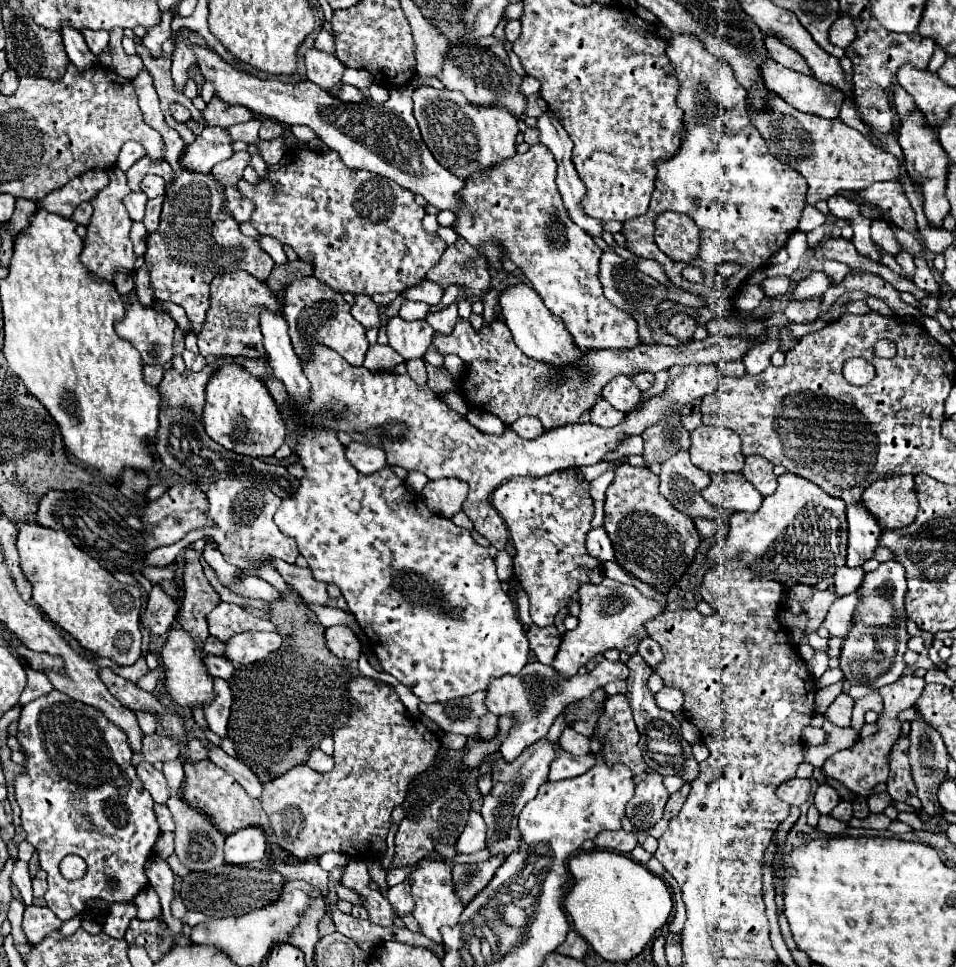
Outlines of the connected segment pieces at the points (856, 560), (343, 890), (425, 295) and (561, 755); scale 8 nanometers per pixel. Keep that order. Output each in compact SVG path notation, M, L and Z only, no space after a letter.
M861 503L847 507L847 521L849 521L847 565L861 567L865 561L873 559L875 549L879 545L881 527Z
M335 885L335 895L337 895L338 900L349 901L353 905L361 905L361 897L342 885Z
M425 279L425 281L421 281L421 285L413 285L413 287L405 289L401 295L403 295L403 299L409 299L409 301L421 301L427 305L435 305L441 299L443 289Z
M563 749L557 751L557 757L551 761L549 769L549 781L563 781L569 777L577 777L585 771L589 771L595 763L595 757L583 755L583 757L573 757L571 753L565 753Z

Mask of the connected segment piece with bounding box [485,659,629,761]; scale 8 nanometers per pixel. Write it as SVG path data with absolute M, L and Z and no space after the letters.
M603 659L593 671L585 675L575 675L571 679L555 679L555 673L549 665L533 661L533 663L527 663L517 675L505 675L505 677L493 679L487 687L487 697L485 697L487 711L491 711L493 715L511 715L517 719L517 727L511 729L507 735L507 741L501 743L503 761L513 761L517 755L523 753L523 749L543 739L567 703L589 697L595 689L605 687L611 681L627 679L627 675L629 675L629 669L625 663L621 661L611 663Z

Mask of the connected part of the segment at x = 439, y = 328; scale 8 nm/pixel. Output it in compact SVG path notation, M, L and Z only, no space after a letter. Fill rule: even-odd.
M449 305L447 309L439 311L439 313L431 313L429 317L429 323L433 327L435 333L451 333L453 331L453 325L457 323L459 315L457 315L457 305Z

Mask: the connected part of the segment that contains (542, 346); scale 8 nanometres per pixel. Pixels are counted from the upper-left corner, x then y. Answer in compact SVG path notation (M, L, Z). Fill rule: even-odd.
M519 283L503 291L499 301L501 301L505 323L513 333L513 341L521 347L521 351L527 357L549 365L575 365L581 359L583 353L577 351L577 345L573 345L573 337L569 337L569 331L565 329L563 321L557 315L549 313L541 297L531 287Z

